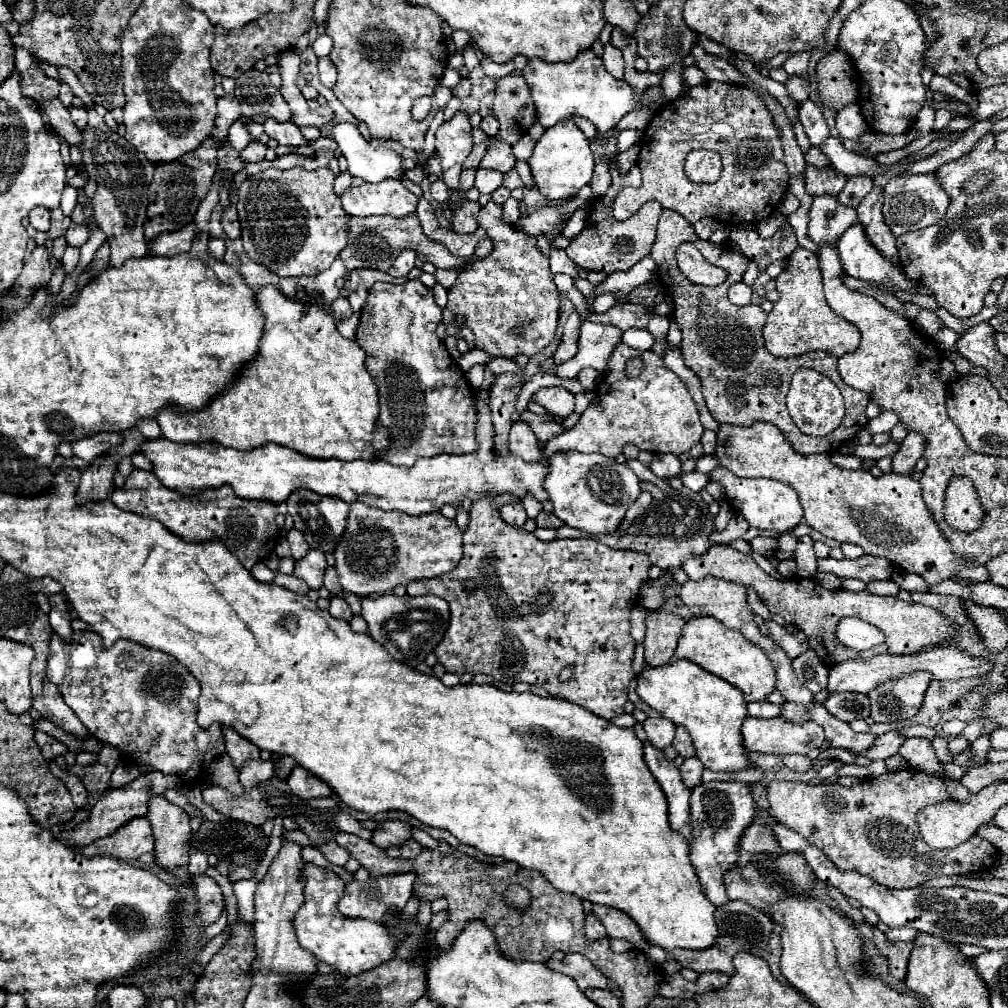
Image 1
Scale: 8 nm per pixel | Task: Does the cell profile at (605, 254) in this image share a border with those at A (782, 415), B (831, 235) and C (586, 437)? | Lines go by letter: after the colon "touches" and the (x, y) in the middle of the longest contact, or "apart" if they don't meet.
A: touches (655, 231)
B: apart
C: apart

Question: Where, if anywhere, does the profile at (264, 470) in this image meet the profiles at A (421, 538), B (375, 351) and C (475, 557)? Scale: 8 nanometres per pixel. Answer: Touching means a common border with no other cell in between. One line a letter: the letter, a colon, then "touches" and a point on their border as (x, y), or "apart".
A: touches (394, 510)
B: touches (442, 453)
C: touches (484, 498)

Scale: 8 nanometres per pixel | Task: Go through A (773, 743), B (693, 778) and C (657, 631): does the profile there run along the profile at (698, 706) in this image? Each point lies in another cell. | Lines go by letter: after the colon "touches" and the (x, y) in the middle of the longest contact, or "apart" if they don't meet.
A: touches (742, 735)
B: touches (700, 762)
C: touches (659, 665)

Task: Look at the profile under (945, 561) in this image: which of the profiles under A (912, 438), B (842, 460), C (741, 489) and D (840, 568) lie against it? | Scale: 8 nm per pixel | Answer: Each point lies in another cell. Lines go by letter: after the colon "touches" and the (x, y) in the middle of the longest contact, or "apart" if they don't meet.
A: touches (901, 474)
B: touches (840, 466)
C: touches (772, 479)
D: touches (881, 558)

